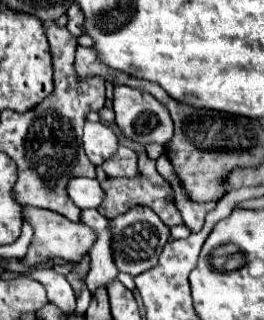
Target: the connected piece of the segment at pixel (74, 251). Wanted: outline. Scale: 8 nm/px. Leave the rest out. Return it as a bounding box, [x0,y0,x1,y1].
[23,207,95,265]

